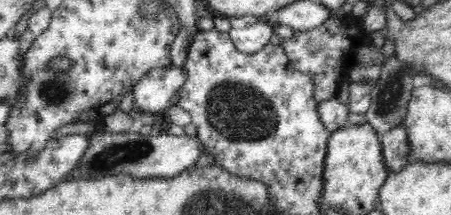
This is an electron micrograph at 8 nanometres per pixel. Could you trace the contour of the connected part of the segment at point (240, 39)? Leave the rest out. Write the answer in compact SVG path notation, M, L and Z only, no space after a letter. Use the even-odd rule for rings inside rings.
M269 18L263 19L242 28L230 28L228 33L237 51L254 54L270 43L273 22Z

